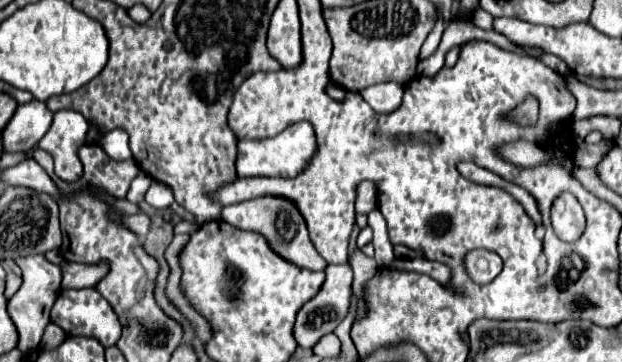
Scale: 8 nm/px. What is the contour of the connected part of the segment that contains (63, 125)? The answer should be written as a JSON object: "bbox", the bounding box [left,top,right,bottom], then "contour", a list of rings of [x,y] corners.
{"bbox":[39,112,89,182],"contour":[[[55,112],[53,126],[39,142],[39,148],[53,154],[55,174],[65,182],[81,178],[83,166],[77,160],[77,150],[85,144],[87,130],[89,124],[79,112]]]}

